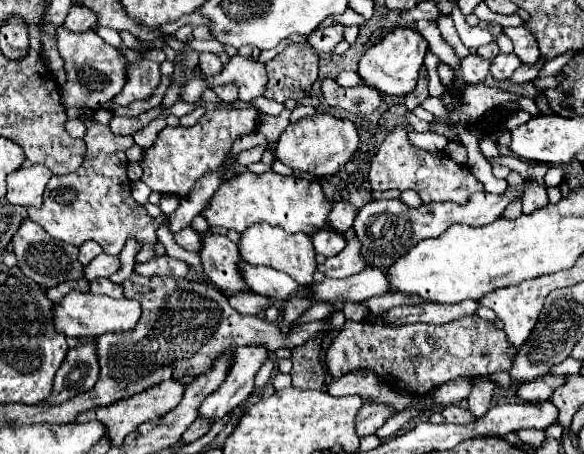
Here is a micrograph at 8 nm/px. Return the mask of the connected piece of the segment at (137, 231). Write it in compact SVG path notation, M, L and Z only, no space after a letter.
M87 120L87 154L85 162L67 176L53 176L47 184L43 206L39 210L27 208L29 218L43 226L47 234L53 238L81 246L87 240L97 242L107 254L119 254L129 238L137 240L141 250L137 252L137 262L147 262L157 258L157 228L169 222L169 216L161 214L159 218L151 218L143 206L139 206L131 196L131 180L127 178L127 156L125 152L135 144L131 136L117 136L109 126L103 126L95 120Z

